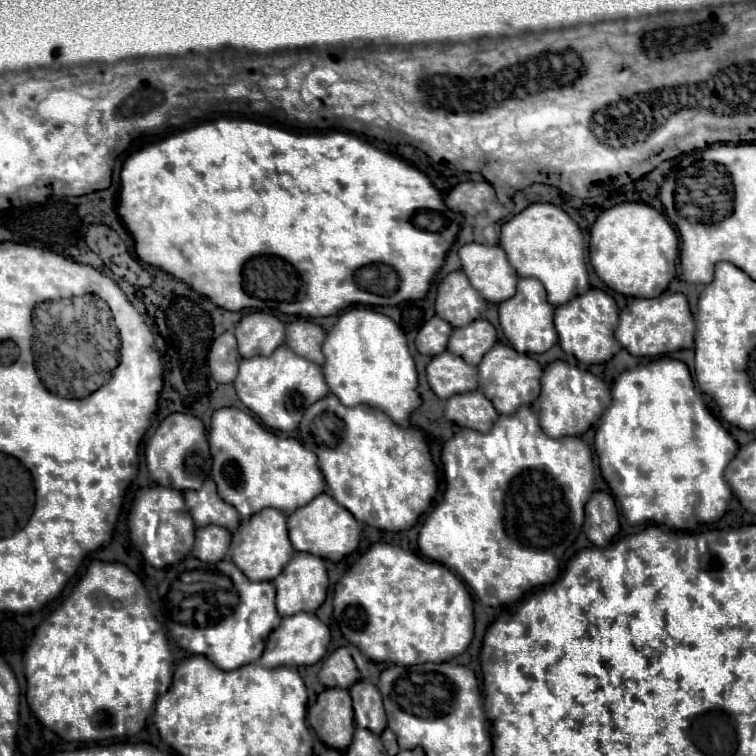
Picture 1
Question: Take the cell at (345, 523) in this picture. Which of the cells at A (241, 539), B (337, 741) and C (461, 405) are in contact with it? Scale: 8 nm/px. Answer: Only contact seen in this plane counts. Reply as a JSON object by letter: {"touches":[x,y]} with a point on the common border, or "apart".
{"A":{"touches":[288,535]},"B":"apart","C":"apart"}

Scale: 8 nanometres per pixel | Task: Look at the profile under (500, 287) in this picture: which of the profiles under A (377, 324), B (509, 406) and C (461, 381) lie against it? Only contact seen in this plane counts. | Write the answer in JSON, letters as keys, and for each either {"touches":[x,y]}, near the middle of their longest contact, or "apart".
{"A":"apart","B":"apart","C":"apart"}

